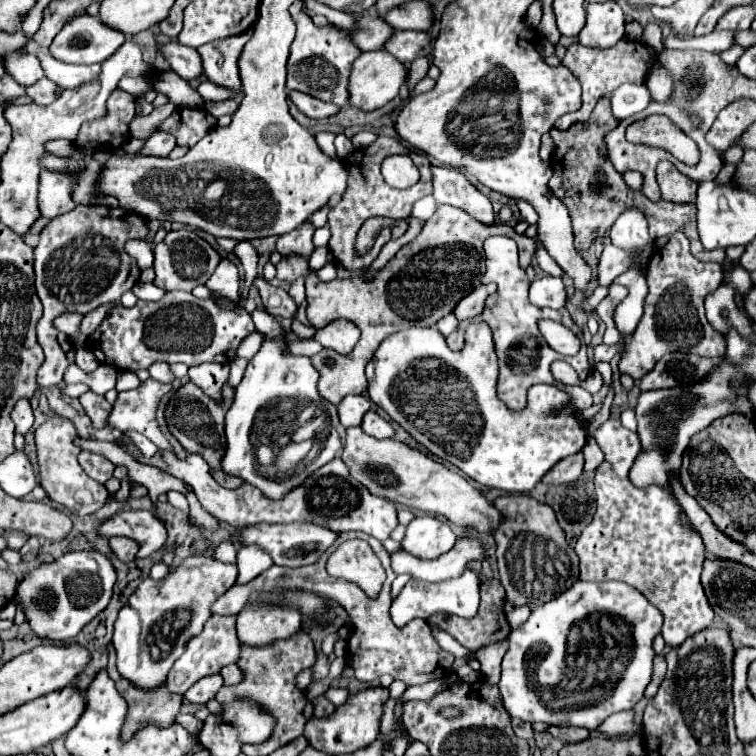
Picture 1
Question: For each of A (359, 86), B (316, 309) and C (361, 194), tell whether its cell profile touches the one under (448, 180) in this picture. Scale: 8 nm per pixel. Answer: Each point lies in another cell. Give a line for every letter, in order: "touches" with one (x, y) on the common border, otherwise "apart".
A: apart
B: touches (469, 214)
C: touches (430, 179)

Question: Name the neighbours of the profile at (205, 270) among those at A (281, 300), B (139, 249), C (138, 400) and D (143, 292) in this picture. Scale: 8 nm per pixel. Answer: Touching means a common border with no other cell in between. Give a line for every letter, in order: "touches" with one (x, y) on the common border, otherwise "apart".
A: apart
B: touches (153, 255)
C: apart
D: touches (158, 286)

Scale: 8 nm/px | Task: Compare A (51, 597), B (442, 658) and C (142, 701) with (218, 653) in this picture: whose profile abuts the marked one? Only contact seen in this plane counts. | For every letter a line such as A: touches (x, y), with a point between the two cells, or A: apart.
A: apart
B: touches (225, 615)
C: touches (171, 691)

